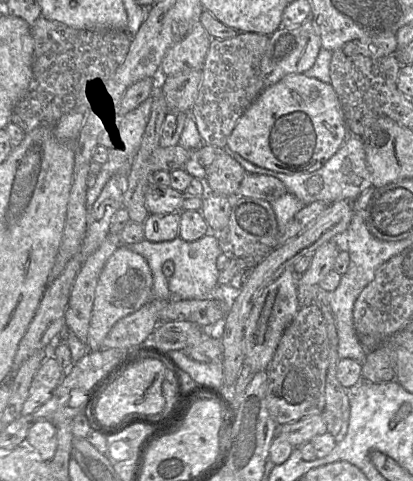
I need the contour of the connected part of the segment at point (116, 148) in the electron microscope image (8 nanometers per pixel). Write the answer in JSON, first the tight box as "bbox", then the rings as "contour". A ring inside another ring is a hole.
{"bbox":[87,96,151,211],"contour":[[[150,96],[135,110],[119,117],[118,137],[109,149],[108,158],[96,176],[96,183],[92,188],[87,189],[87,211],[95,203],[112,176],[119,174],[128,177],[133,160],[142,143],[143,134],[151,114],[151,106]]]}

